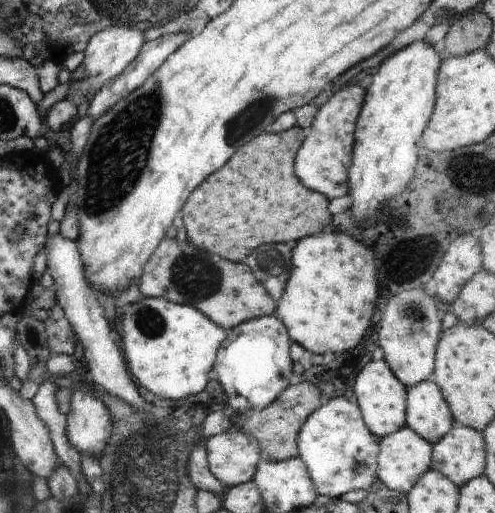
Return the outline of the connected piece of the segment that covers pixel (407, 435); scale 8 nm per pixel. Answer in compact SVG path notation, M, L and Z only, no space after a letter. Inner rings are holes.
M404 426L392 433L392 435L386 435L386 437L380 439L376 476L386 487L400 493L410 493L410 489L416 485L418 477L422 477L431 468L433 444L420 437L418 433L408 426Z

